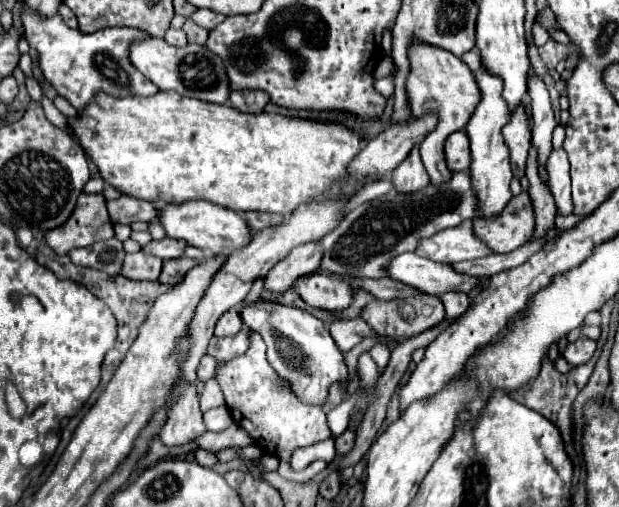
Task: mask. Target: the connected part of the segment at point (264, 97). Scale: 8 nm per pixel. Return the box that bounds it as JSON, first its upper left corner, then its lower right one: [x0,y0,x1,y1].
[228,90,270,114]

